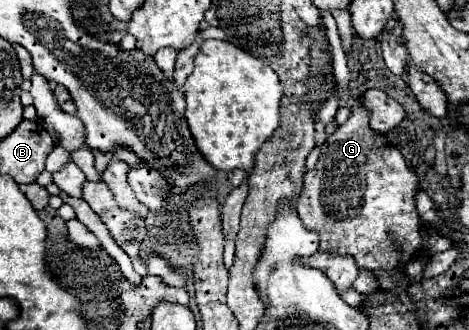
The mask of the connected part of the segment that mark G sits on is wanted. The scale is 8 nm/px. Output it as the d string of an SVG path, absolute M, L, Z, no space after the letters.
M364 97L350 107L350 117L346 123L326 137L320 147L320 159L312 171L304 175L304 189L298 197L298 217L302 223L316 231L320 237L318 251L334 255L352 255L360 269L370 271L392 271L410 261L416 253L422 251L422 233L420 233L420 215L416 209L416 193L420 191L420 179L416 171L406 163L402 153L388 143L382 133L376 133L368 121L368 109Z

